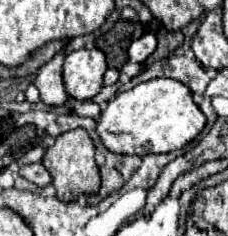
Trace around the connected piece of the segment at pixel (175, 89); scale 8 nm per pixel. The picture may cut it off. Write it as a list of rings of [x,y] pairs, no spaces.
[[[151,79],[117,93],[97,119],[97,133],[111,153],[149,155],[169,153],[191,143],[205,127],[205,115],[193,103],[191,91],[175,79]]]

